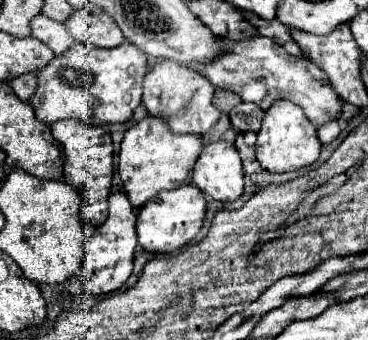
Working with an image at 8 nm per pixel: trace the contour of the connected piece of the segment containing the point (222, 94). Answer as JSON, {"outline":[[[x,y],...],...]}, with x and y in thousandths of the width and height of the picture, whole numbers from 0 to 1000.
{"outline":[[[587,259],[587,271],[582,271],[582,312],[587,312],[603,335],[620,335],[647,300],[652,300],[652,282],[647,282],[641,271]]]}

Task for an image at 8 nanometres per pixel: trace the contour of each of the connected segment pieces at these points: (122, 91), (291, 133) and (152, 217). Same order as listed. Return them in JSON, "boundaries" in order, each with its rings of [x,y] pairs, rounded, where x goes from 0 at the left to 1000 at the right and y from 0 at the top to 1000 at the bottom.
{"boundaries":[[[[207,124],[190,147],[179,147],[179,159],[147,165],[136,188],[98,218],[103,253],[82,306],[103,353],[130,365],[179,347],[207,347],[239,371],[342,359],[380,306],[380,265],[370,259],[391,218],[397,159],[353,124],[332,124],[321,141],[250,141]]],[[[755,294],[717,329],[712,376],[701,388],[696,418],[696,465],[728,506],[788,506],[848,482],[870,453],[870,412],[859,400],[859,376],[832,353],[821,318],[783,294]]],[[[505,541],[473,559],[440,559],[375,618],[375,712],[397,741],[478,747],[543,682],[554,624],[560,582],[538,553],[527,553],[527,541]]]]}

